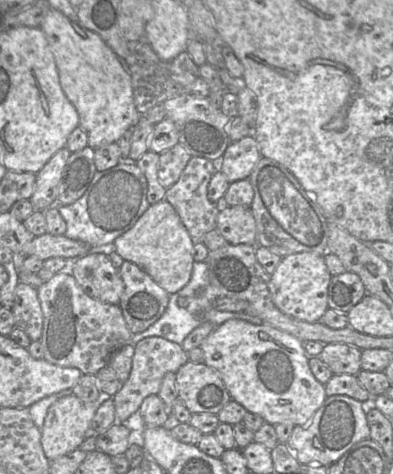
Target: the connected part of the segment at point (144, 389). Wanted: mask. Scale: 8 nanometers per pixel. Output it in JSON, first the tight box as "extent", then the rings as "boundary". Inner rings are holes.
{"extent":[112,336,189,423],"boundary":[[[152,336],[134,342],[130,375],[121,390],[112,398],[115,406],[116,422],[123,423],[130,416],[136,416],[137,418],[143,400],[150,395],[159,393],[164,376],[168,372],[176,373],[187,361],[189,361],[188,353],[184,351],[182,345],[165,338]]]}

